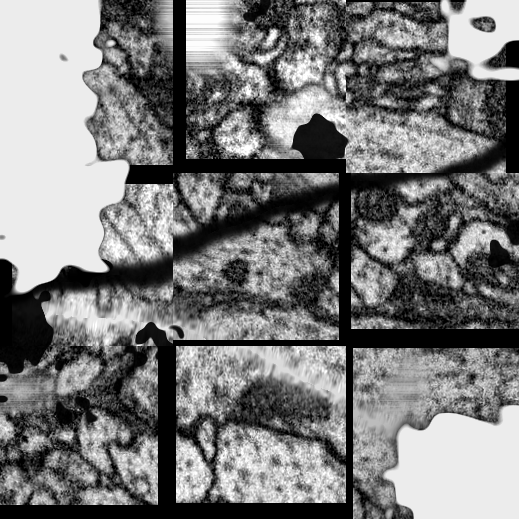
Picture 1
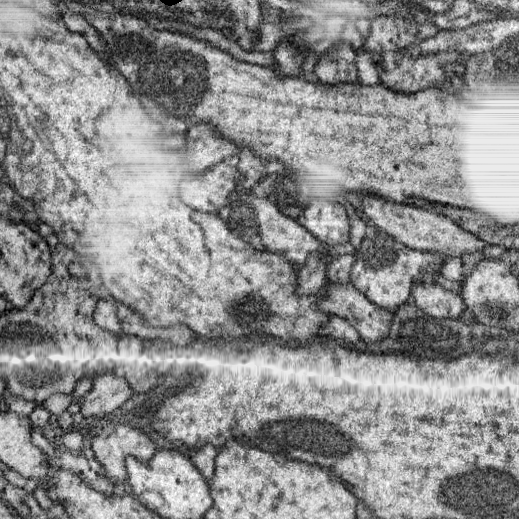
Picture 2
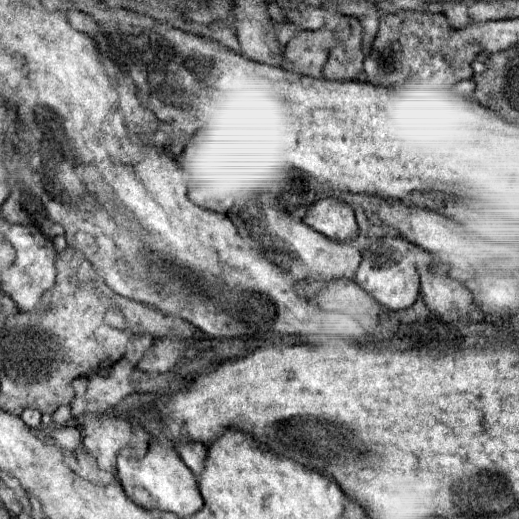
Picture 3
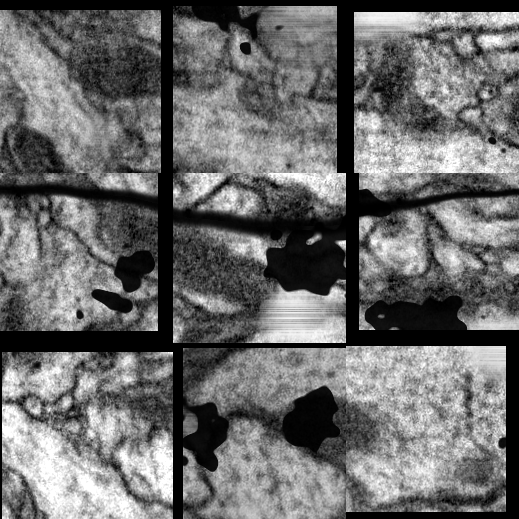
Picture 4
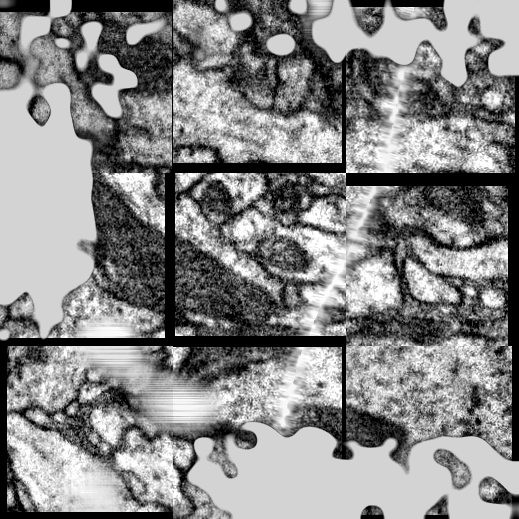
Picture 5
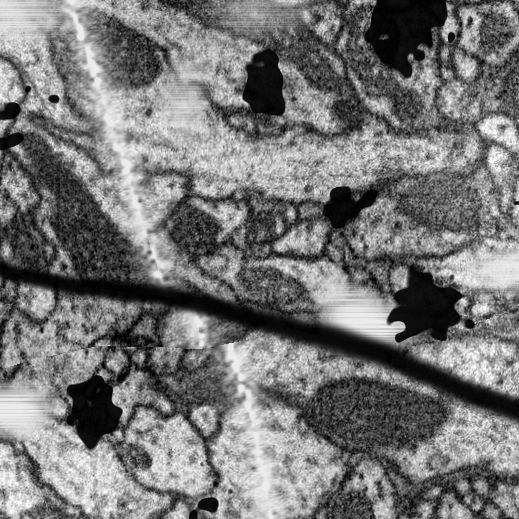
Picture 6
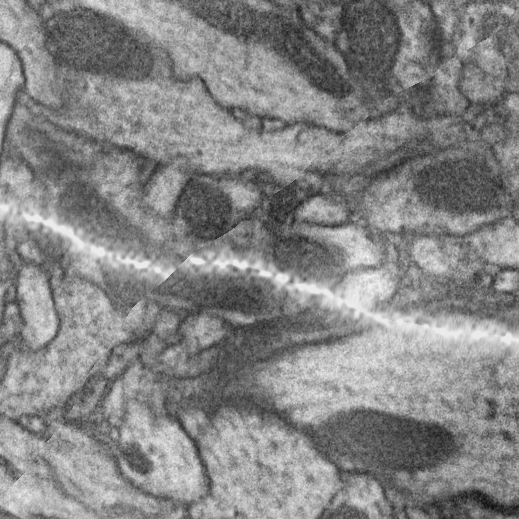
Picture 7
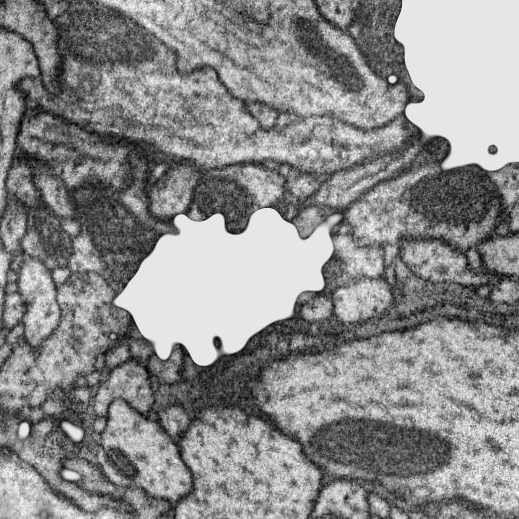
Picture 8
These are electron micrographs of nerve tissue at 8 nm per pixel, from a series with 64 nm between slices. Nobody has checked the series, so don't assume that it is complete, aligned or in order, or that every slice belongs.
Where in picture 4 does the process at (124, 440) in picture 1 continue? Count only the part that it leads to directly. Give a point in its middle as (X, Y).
(111, 423)

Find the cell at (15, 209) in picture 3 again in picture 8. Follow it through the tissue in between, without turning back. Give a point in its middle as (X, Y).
(46, 241)

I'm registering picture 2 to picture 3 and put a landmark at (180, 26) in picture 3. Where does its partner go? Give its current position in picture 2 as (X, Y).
(172, 26)

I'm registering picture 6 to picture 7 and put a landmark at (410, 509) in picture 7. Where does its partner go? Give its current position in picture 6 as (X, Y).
(412, 486)

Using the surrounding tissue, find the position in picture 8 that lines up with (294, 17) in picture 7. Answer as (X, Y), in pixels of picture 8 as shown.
(309, 10)

